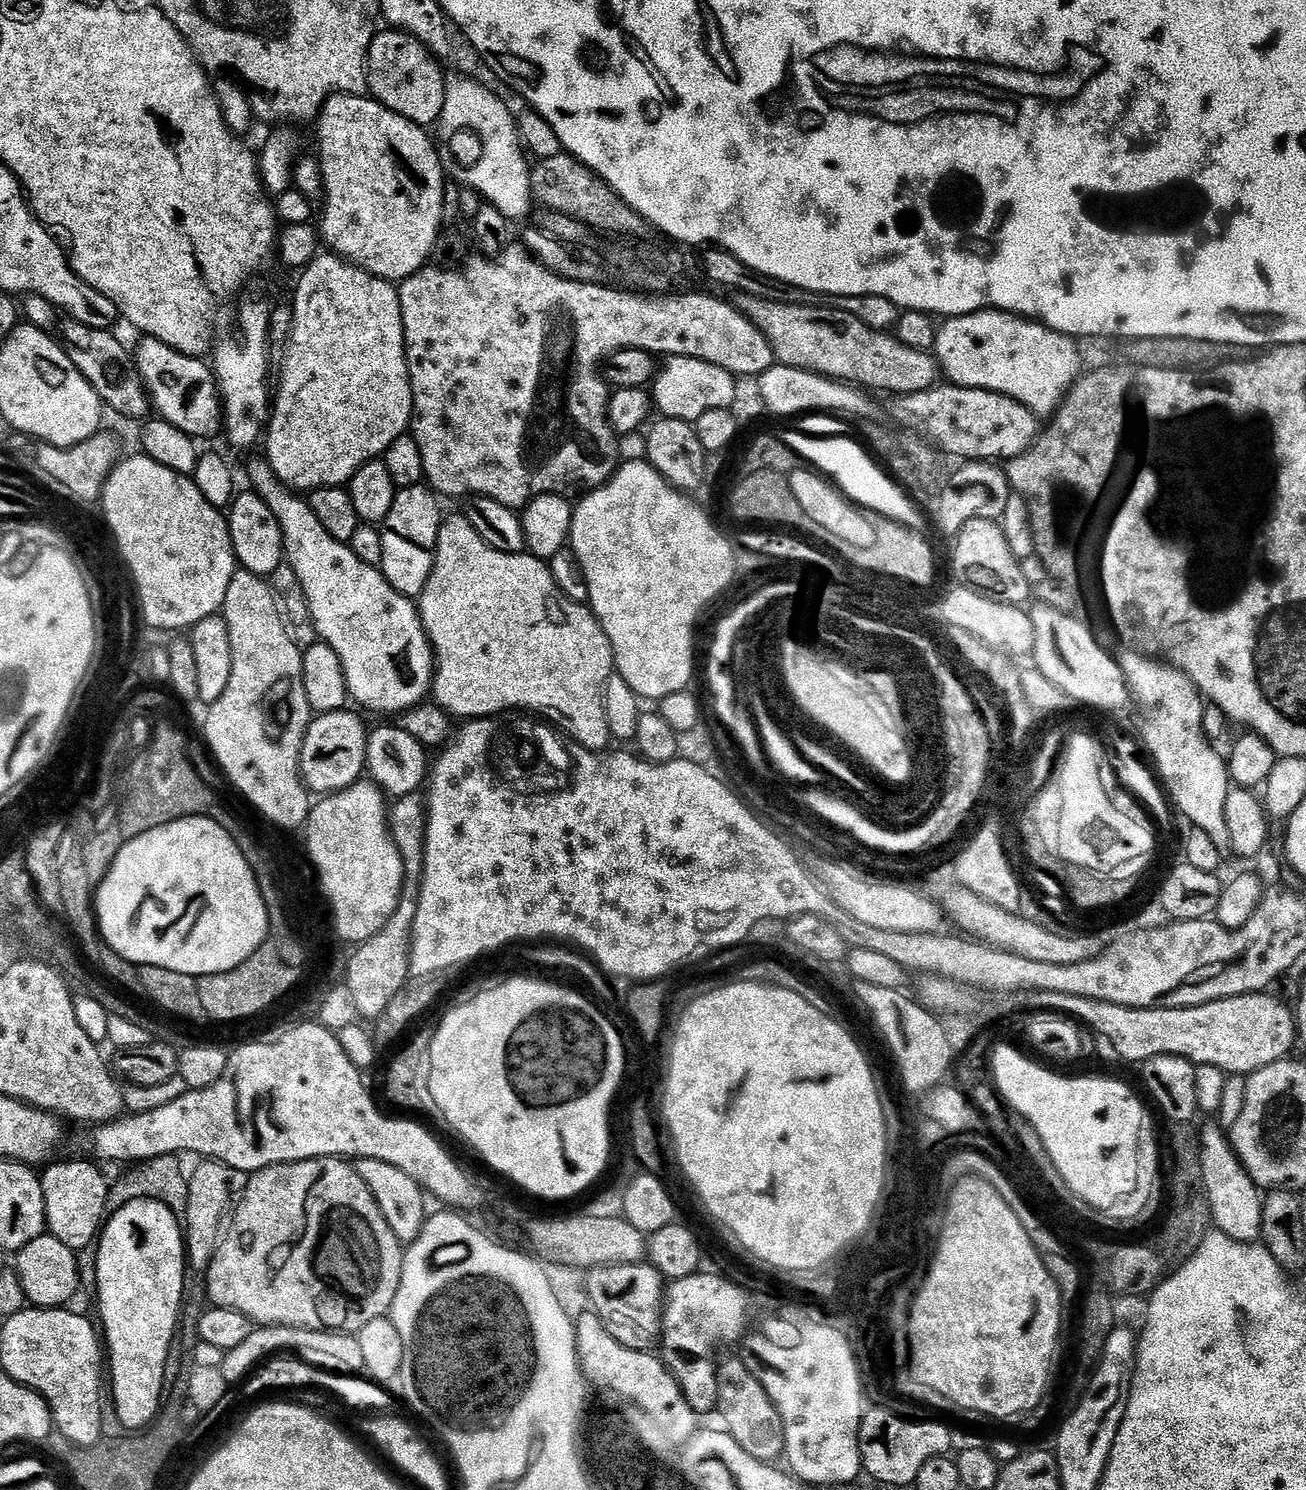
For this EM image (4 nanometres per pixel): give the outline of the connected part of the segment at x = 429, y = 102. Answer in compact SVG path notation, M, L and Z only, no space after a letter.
M399 30L377 31L376 37L372 40L372 45L368 51L368 89L372 99L380 104L386 105L390 110L394 110L402 118L421 126L435 125L442 114L444 105L444 81L446 72L440 69L441 61L429 52L428 47L422 42L418 42L408 32Z

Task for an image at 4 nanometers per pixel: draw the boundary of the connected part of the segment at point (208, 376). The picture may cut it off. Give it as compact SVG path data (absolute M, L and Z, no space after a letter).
M144 338L141 341L141 344L134 348L134 359L136 368L140 371L141 378L144 379L144 387L148 390L150 404L155 415L161 420L183 428L189 434L205 432L206 435L212 436L216 431L219 433L222 428L222 401L220 398L220 385L217 384L216 374L211 367L203 359L188 356L161 340Z

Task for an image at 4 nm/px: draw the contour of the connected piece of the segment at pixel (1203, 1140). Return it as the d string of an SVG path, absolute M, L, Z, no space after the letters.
M1219 1123L1208 1124L1199 1129L1200 1165L1204 1189L1208 1195L1208 1205L1212 1211L1212 1224L1215 1231L1226 1234L1243 1244L1251 1244L1260 1240L1262 1230L1262 1210L1264 1196L1260 1185L1248 1177L1236 1151L1232 1149L1229 1133Z

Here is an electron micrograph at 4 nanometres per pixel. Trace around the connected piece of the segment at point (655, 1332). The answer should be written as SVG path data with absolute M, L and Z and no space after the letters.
M648 1262L611 1264L587 1273L591 1311L600 1317L609 1334L625 1348L647 1349L647 1344L661 1339L662 1304L656 1300L656 1273Z

